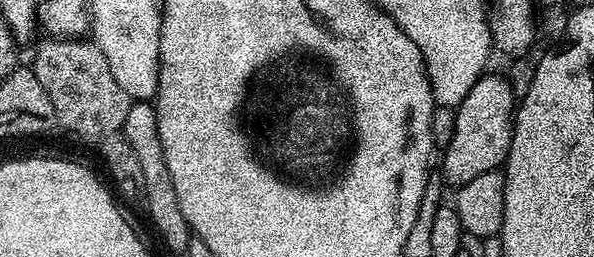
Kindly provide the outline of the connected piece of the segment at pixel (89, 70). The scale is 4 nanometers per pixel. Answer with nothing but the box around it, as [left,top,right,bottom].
[32,36,144,195]

